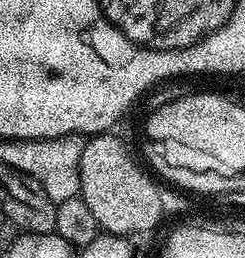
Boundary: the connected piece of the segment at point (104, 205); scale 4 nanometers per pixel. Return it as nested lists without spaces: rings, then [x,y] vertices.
[[[115,133],[93,135],[84,142],[79,166],[79,195],[104,232],[129,237],[134,230],[160,226],[156,220],[158,199],[151,183],[140,175],[142,168]]]

